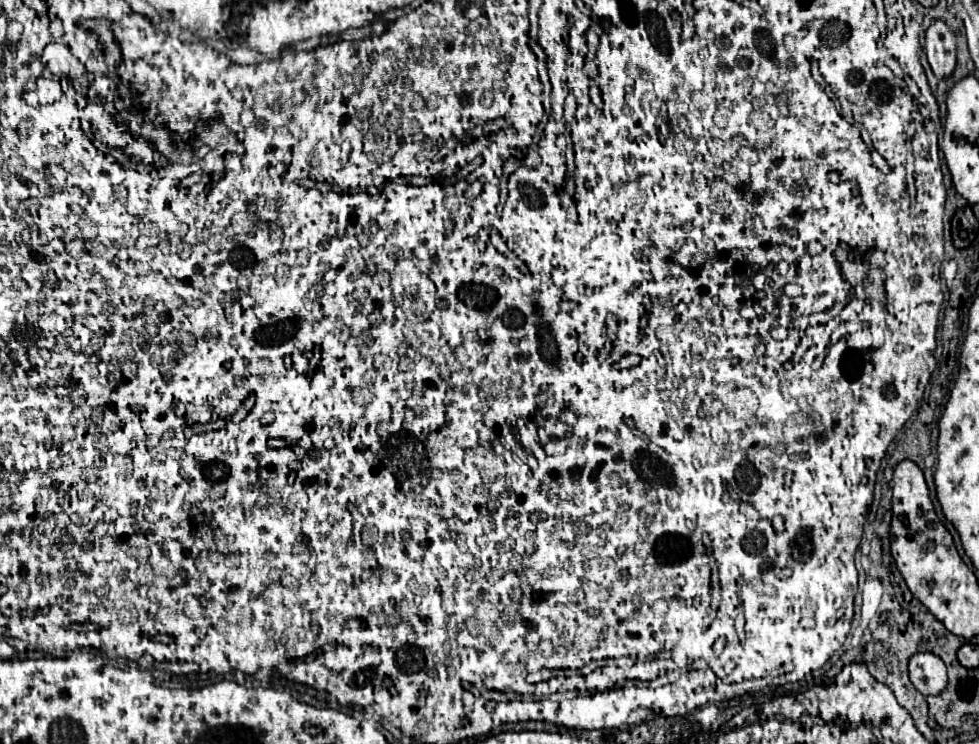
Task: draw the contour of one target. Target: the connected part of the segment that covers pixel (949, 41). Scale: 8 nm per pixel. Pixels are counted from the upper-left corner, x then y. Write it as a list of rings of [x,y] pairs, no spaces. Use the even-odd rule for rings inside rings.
[[[933,21],[927,29],[925,53],[937,79],[949,77],[955,69],[955,35],[943,21]]]

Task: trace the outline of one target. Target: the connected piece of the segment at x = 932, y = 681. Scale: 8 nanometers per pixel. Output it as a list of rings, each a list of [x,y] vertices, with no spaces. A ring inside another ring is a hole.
[[[929,651],[915,653],[909,659],[909,679],[919,693],[939,695],[947,687],[945,663]]]

